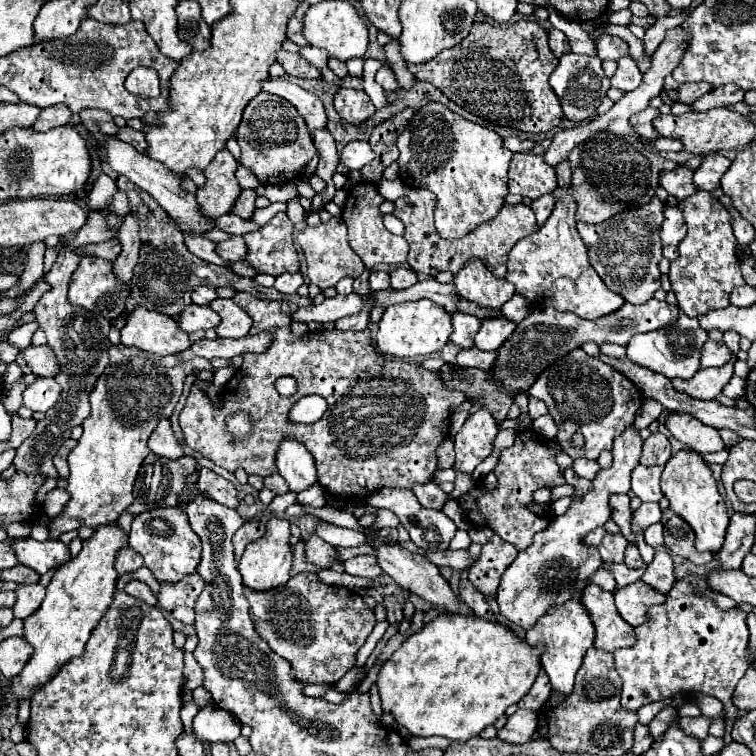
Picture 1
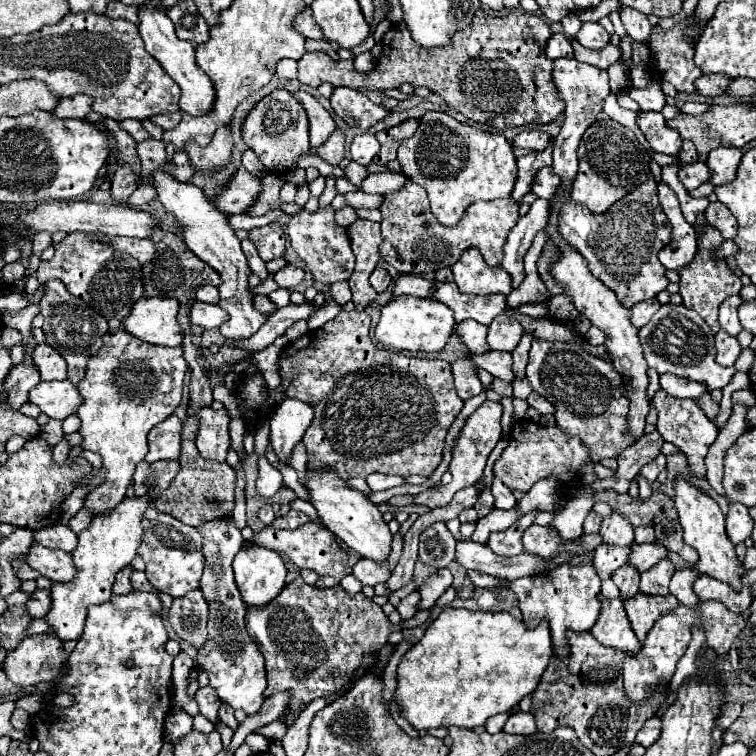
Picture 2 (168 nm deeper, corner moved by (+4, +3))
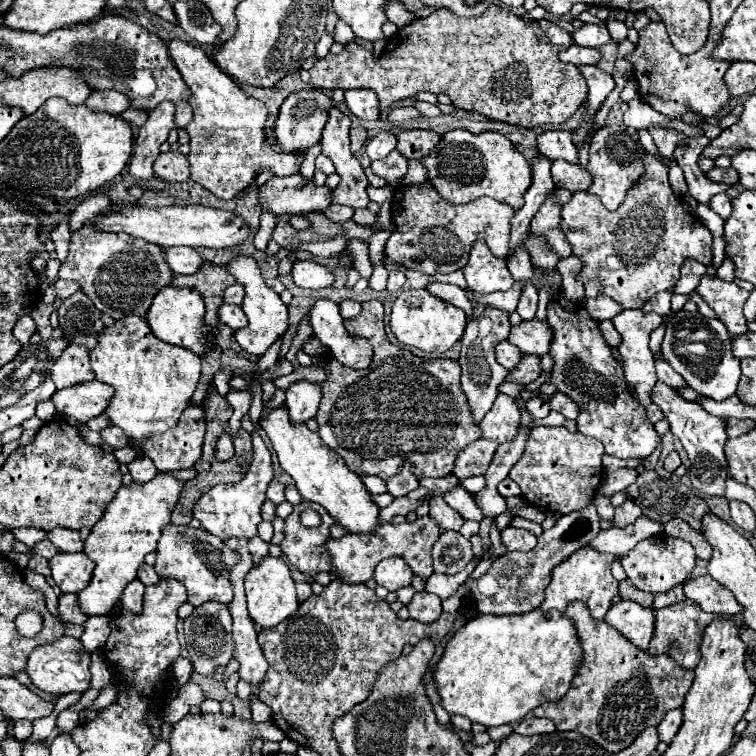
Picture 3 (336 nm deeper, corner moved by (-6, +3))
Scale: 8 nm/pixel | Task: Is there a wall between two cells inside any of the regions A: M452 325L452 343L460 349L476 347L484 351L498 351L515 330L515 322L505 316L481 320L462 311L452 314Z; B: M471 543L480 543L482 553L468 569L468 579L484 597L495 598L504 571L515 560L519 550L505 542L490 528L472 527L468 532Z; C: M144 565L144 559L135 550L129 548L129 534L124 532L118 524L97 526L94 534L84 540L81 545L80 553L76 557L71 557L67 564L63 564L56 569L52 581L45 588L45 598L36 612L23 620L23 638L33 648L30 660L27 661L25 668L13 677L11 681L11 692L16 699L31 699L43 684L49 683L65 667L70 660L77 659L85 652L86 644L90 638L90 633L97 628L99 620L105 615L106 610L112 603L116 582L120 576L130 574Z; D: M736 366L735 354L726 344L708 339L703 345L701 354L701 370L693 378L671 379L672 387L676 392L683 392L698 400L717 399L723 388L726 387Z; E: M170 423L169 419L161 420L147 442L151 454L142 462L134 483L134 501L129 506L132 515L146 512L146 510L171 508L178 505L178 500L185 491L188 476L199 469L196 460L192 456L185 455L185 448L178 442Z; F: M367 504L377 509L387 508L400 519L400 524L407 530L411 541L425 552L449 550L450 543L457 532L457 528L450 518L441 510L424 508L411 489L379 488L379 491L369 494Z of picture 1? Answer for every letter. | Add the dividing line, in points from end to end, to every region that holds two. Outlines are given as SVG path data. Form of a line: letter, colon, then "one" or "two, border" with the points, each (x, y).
A: two, border (481, 320), (478, 331), (474, 336), (475, 346)
B: one
C: two, border (128, 547), (124, 547), (116, 555), (114, 567), (118, 577)
D: two, border (735, 362), (725, 363), (720, 367), (701, 368)
E: two, border (151, 453), (153, 452), (169, 459), (176, 459), (181, 455), (185, 455)
F: one

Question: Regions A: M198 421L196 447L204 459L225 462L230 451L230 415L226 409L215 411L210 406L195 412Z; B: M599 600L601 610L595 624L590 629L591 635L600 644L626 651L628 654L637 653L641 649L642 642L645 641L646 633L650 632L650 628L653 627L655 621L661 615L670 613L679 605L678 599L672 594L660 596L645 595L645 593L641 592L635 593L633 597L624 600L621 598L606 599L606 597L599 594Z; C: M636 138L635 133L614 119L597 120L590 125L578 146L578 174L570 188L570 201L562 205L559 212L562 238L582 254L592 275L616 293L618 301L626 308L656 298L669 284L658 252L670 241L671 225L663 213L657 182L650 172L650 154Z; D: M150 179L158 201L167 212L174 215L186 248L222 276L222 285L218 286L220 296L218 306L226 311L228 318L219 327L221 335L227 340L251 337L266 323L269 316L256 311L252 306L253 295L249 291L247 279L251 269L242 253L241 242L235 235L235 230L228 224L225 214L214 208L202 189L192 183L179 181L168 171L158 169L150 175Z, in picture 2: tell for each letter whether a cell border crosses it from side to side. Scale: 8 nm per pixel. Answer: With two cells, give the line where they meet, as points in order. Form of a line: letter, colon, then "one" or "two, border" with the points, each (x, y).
A: one
B: two, border (623, 600), (622, 608), (625, 611), (631, 629), (641, 643)
C: two, border (650, 173), (640, 186), (633, 188), (598, 214), (594, 214), (583, 204), (570, 198)
D: one

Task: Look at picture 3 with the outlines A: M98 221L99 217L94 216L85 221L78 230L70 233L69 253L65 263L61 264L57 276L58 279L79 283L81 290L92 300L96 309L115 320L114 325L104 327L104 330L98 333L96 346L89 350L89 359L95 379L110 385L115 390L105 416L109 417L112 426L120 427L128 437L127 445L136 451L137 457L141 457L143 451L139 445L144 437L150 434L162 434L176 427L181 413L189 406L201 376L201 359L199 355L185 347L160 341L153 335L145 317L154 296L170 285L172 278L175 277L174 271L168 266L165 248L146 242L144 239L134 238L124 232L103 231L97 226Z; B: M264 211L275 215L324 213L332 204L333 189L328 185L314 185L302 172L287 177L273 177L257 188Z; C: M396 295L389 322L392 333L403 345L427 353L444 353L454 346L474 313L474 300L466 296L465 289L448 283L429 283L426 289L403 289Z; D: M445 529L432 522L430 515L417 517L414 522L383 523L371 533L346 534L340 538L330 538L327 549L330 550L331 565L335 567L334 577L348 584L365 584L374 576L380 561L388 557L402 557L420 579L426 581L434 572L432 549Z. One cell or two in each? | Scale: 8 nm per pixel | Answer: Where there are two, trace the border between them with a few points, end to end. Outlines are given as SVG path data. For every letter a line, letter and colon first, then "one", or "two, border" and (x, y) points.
A: two, border (144, 316), (128, 314), (115, 320)
B: one
C: two, border (425, 289), (459, 307), (468, 318)
D: one

